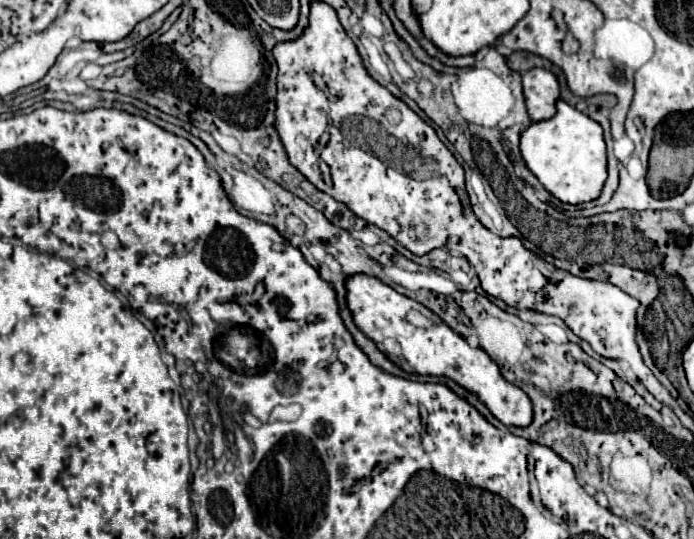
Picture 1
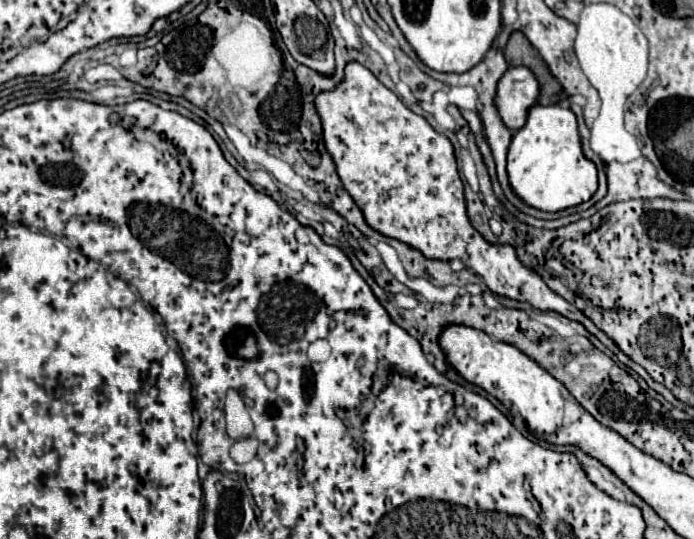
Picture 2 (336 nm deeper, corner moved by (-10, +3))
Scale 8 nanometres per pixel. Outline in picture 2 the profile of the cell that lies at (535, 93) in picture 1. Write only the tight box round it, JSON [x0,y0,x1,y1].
[495,68,539,132]

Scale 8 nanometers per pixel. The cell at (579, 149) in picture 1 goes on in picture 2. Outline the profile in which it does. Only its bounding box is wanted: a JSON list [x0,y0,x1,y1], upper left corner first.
[507,104,597,212]

